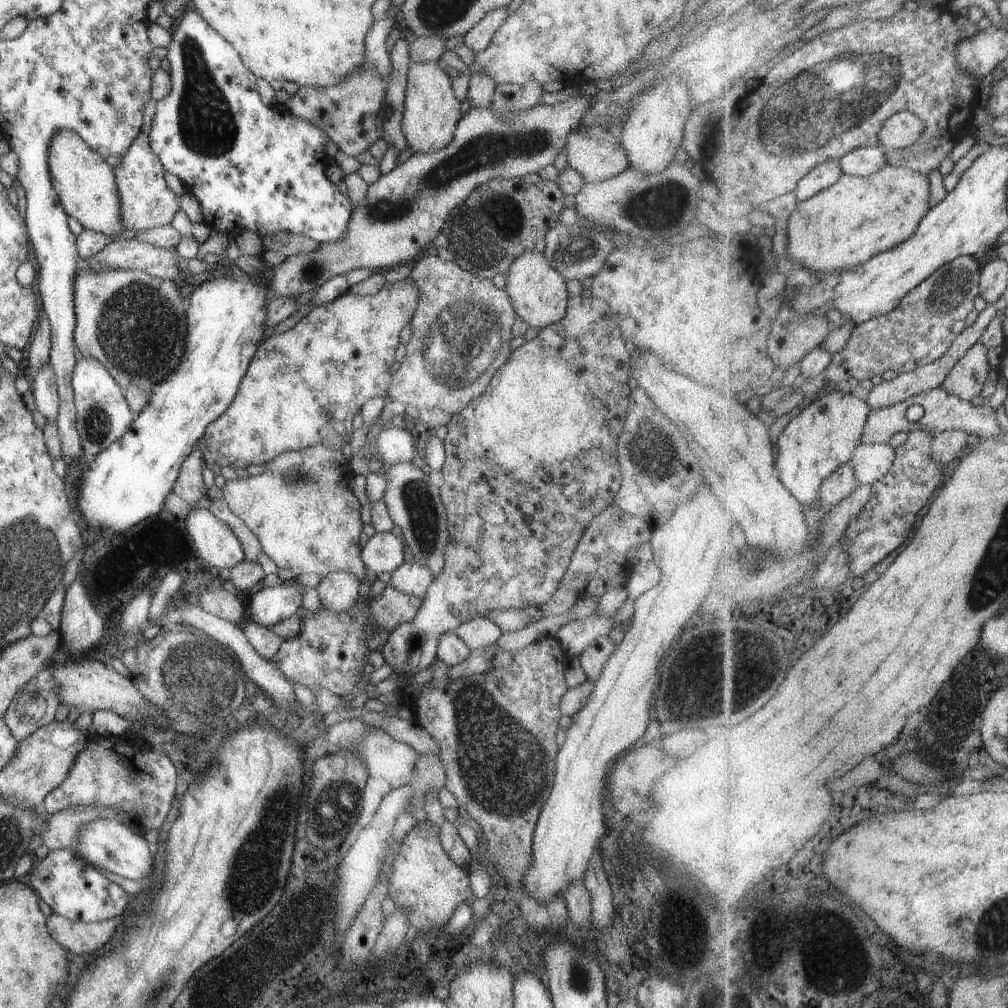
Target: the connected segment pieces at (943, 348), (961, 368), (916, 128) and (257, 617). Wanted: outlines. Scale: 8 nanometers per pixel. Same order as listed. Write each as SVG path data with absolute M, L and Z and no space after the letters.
M957 257L945 267L939 268L928 280L903 298L895 310L887 312L884 316L877 316L861 325L854 325L851 338L844 348L833 354L832 365L827 368L829 385L838 385L849 380L871 380L875 376L885 374L887 370L897 373L909 373L923 366L933 364L946 356L957 337L966 329L965 320L975 308L975 299L980 295L979 264L972 257Z
M981 342L974 344L953 367L942 387L952 395L970 401L981 394L987 374L993 368L987 360L988 348Z
M900 111L885 121L881 135L883 146L890 149L906 149L921 142L926 124L911 111Z
M283 582L280 586L261 588L251 594L251 620L265 627L292 616L301 606L302 589L301 585Z

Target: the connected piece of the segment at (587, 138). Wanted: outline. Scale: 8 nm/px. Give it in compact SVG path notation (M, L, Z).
M601 125L572 128L566 138L566 164L581 175L585 183L604 181L617 176L628 167L626 152L621 146L618 135L605 130Z

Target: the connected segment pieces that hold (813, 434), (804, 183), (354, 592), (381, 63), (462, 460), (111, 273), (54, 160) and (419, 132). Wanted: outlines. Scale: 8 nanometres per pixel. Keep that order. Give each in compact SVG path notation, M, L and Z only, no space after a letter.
M834 391L804 408L779 436L781 480L803 508L818 507L821 486L839 468L849 465L857 448L862 445L871 412L867 401L853 394Z
M840 160L825 161L816 166L804 179L801 179L791 197L799 202L809 200L822 190L837 184L843 174L844 170Z
M331 572L324 575L317 584L317 597L327 612L347 612L358 601L359 582L353 574Z
M391 12L382 19L374 20L364 36L363 60L359 66L352 68L333 86L298 87L285 104L294 117L322 128L343 154L355 157L359 152L368 150L383 134L381 102L391 74L385 36L394 25Z
M582 295L573 296L567 300L565 315L561 320L539 329L535 338L527 340L525 344L511 351L505 364L497 368L497 372L490 378L485 389L465 408L461 408L459 412L450 416L449 422L441 433L445 458L440 469L443 484L438 488L447 526L447 540L443 548L443 568L431 580L414 618L399 624L388 634L387 642L380 653L385 663L391 667L392 672L415 674L427 669L436 658L437 638L443 632L453 631L470 619L485 617L487 612L493 612L494 609L528 609L534 612L551 598L559 587L559 580L565 574L583 530L598 513L613 504L615 494L620 488L621 473L616 460L615 440L623 428L623 420L627 414L627 400L630 392L627 386L630 377L629 358L630 353L621 337L619 319L612 316L609 306L603 300Z
M77 258L73 276L73 344L78 356L95 358L107 368L120 388L135 384L137 388L151 391L151 386L161 382L175 366L185 344L184 300L174 281L150 276L138 269L107 268L103 272L89 272L87 259Z
M67 129L53 134L47 147L46 163L51 186L65 215L75 218L85 230L117 239L124 227L112 166L105 163L98 152L92 151L76 132Z
M441 61L408 64L400 128L407 146L415 155L432 153L443 148L451 140L455 123L461 118L461 102L455 99L449 82L452 75L447 75L436 63Z

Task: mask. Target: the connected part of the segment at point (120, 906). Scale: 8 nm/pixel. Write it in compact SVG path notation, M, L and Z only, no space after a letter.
M71 847L53 849L43 860L33 864L29 872L29 884L55 915L68 920L96 922L117 917L125 913L131 897L123 888L109 882L96 868L89 868L77 860Z

